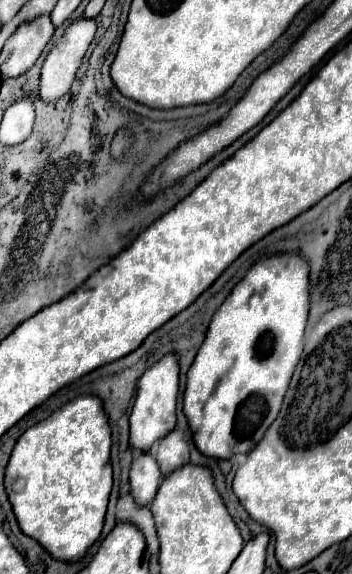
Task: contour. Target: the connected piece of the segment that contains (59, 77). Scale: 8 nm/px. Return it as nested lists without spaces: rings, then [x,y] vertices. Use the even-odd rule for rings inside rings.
[[[80,18],[66,28],[64,36],[54,44],[50,54],[44,60],[40,76],[40,98],[52,102],[70,92],[70,86],[76,78],[76,72],[82,64],[82,58],[94,40],[96,24],[94,20]]]

